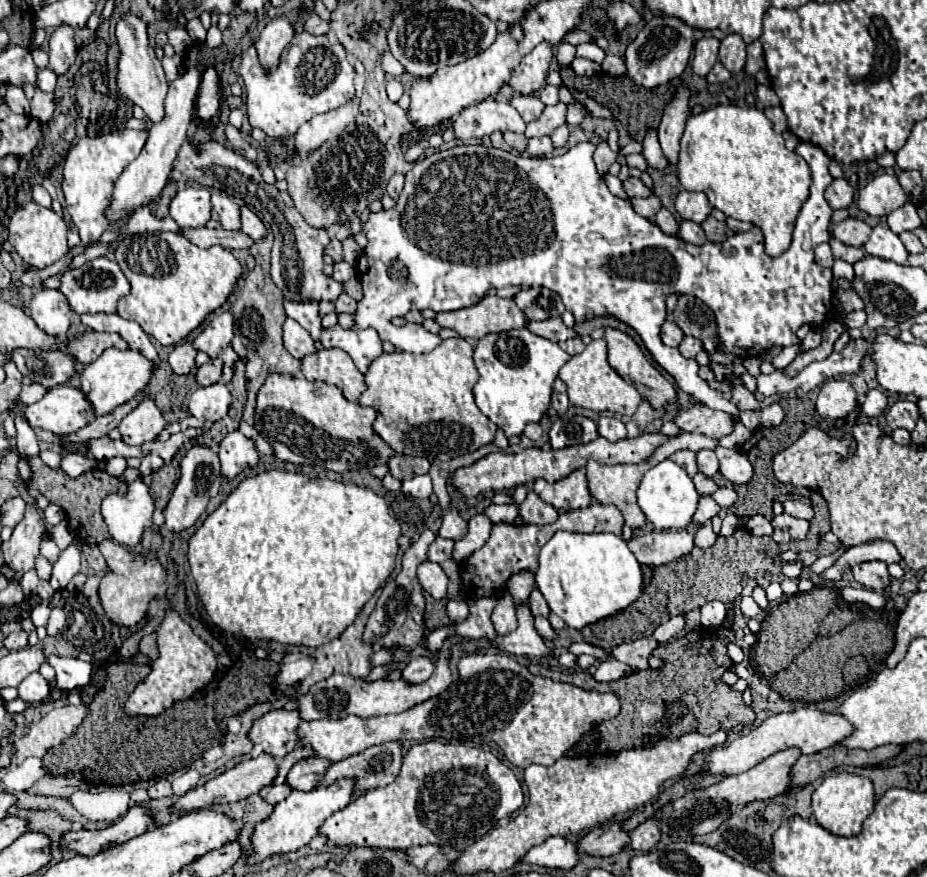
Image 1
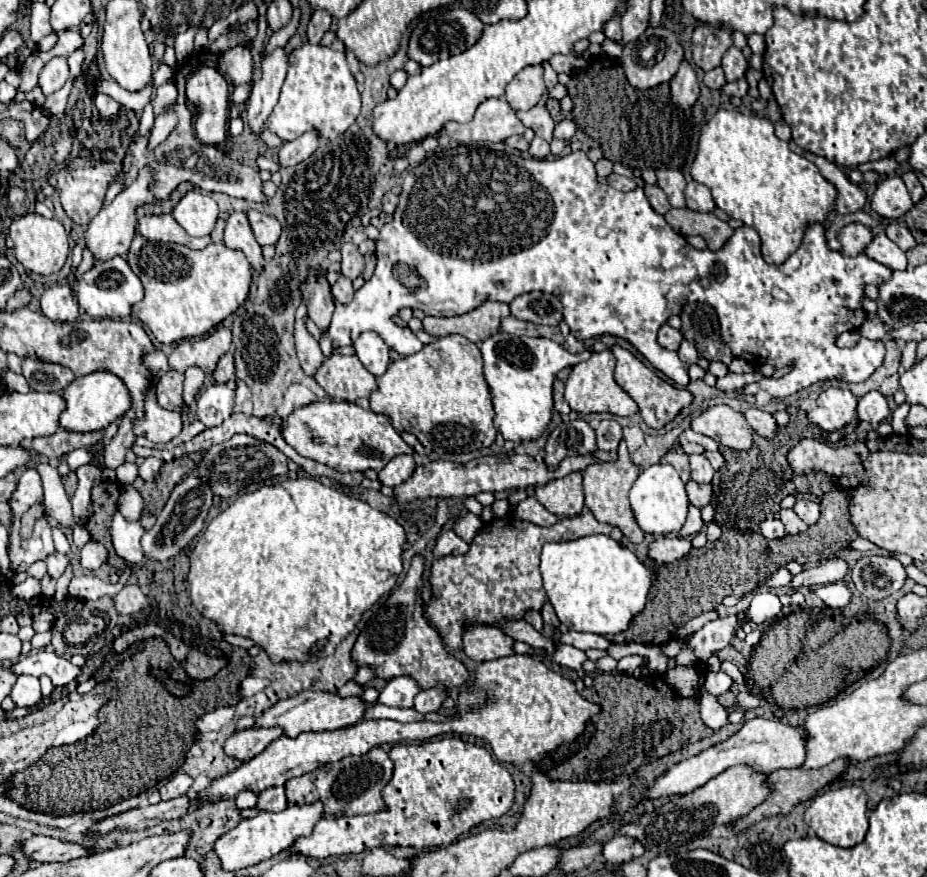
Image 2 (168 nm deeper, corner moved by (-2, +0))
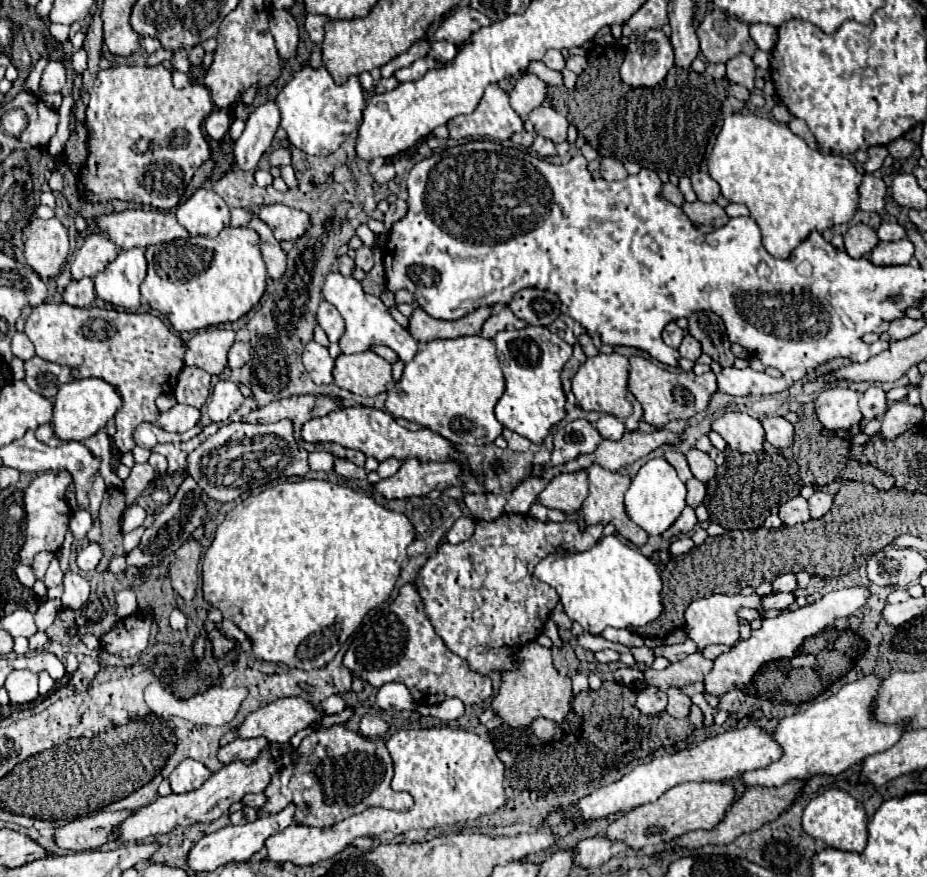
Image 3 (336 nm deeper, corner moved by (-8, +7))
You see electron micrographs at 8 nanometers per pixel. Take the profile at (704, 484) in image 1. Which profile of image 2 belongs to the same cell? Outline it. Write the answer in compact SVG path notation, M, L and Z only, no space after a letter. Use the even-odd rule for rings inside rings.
M696 481L686 483L686 493L688 493L690 505L694 505L694 507L704 507L712 499L712 487L710 485L700 485Z

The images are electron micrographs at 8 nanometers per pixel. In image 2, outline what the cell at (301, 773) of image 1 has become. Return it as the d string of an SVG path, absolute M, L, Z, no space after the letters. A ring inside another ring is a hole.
M270 787L258 795L258 803L254 809L258 811L282 811L288 807L288 799L284 787Z

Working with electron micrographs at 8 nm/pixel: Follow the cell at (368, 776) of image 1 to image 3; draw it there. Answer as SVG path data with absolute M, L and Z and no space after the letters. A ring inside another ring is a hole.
M330 726L328 730L318 730L304 738L296 752L302 756L296 764L290 764L290 756L282 758L286 768L284 772L278 772L264 790L268 802L258 810L260 816L276 814L284 804L296 802L300 808L300 812L296 812L298 824L332 826L372 806L402 812L414 804L410 794L390 788L392 758L382 740L366 740L344 726Z

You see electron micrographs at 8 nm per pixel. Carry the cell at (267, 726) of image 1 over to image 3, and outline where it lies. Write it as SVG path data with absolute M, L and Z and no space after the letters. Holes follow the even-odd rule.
M264 736L248 738L248 740L236 738L234 742L230 742L230 744L226 744L226 746L220 748L218 760L220 760L222 764L230 764L230 762L234 762L234 760L246 760L246 762L250 762L250 760L254 760L254 758L258 756L258 752L264 750L266 746L268 746L268 740L266 740Z

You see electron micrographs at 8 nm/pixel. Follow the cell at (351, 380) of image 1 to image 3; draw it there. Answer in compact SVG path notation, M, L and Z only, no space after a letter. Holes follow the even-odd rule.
M366 350L358 354L340 354L334 364L334 384L358 394L358 396L376 396L386 392L386 386L392 382L392 366L378 354Z

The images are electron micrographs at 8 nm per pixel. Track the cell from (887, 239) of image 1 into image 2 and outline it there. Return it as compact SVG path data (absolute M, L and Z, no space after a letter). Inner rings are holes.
M884 233L876 235L872 239L872 243L866 247L864 253L870 259L874 259L874 261L886 265L886 267L890 267L892 271L906 269L906 253L894 241L890 241Z

